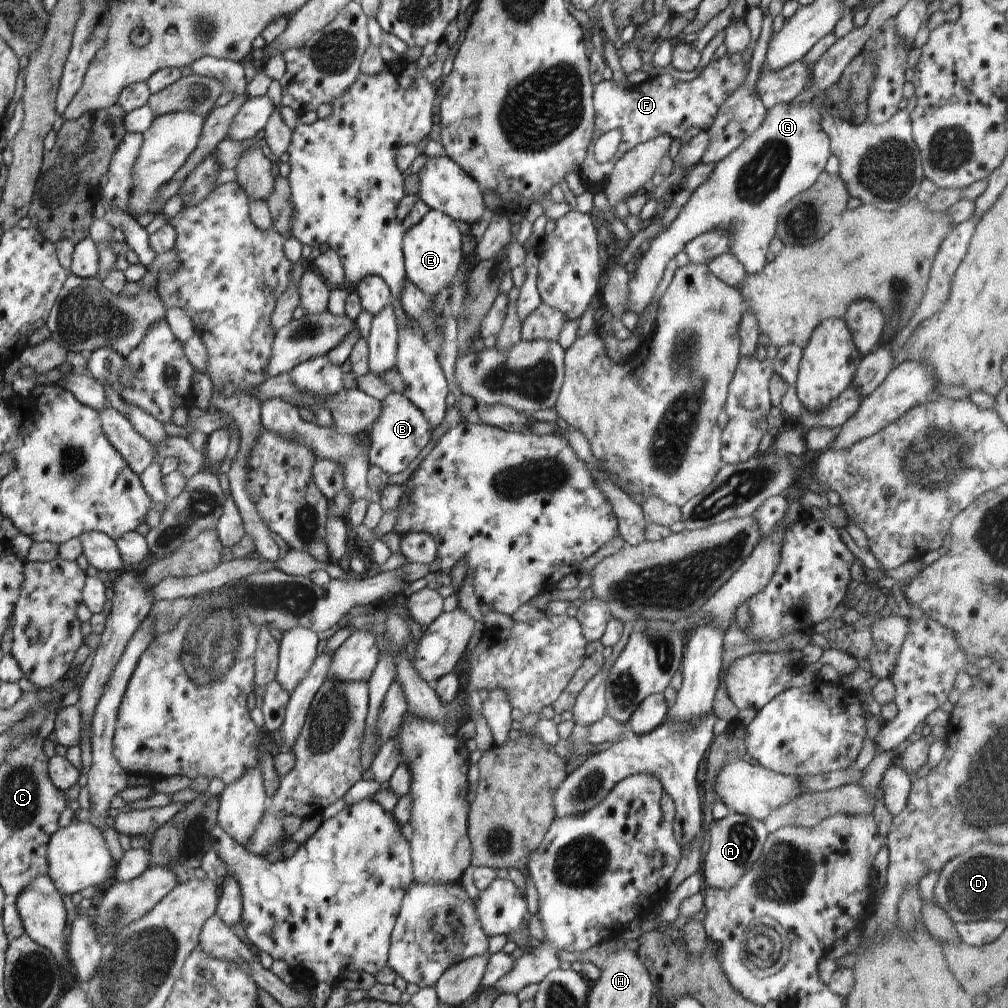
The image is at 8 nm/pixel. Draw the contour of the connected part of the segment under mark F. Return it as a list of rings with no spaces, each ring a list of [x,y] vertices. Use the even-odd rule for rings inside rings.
[[[725,53],[719,60],[711,60],[705,68],[702,69],[700,75],[690,81],[683,83],[682,80],[674,80],[670,74],[650,76],[643,83],[628,86],[628,88],[620,88],[613,80],[601,81],[593,86],[593,105],[595,108],[594,138],[587,148],[585,162],[578,168],[579,176],[586,187],[598,188],[606,186],[607,178],[610,176],[614,164],[626,154],[631,148],[637,144],[651,141],[660,135],[671,136],[672,139],[681,139],[689,128],[702,128],[702,131],[708,130],[709,126],[714,122],[714,116],[717,115],[718,109],[722,103],[744,82],[747,73],[748,63],[744,62],[743,56],[738,54]],[[610,130],[620,130],[621,142],[616,153],[608,162],[598,163],[594,158],[594,142],[601,134],[606,134]]]

